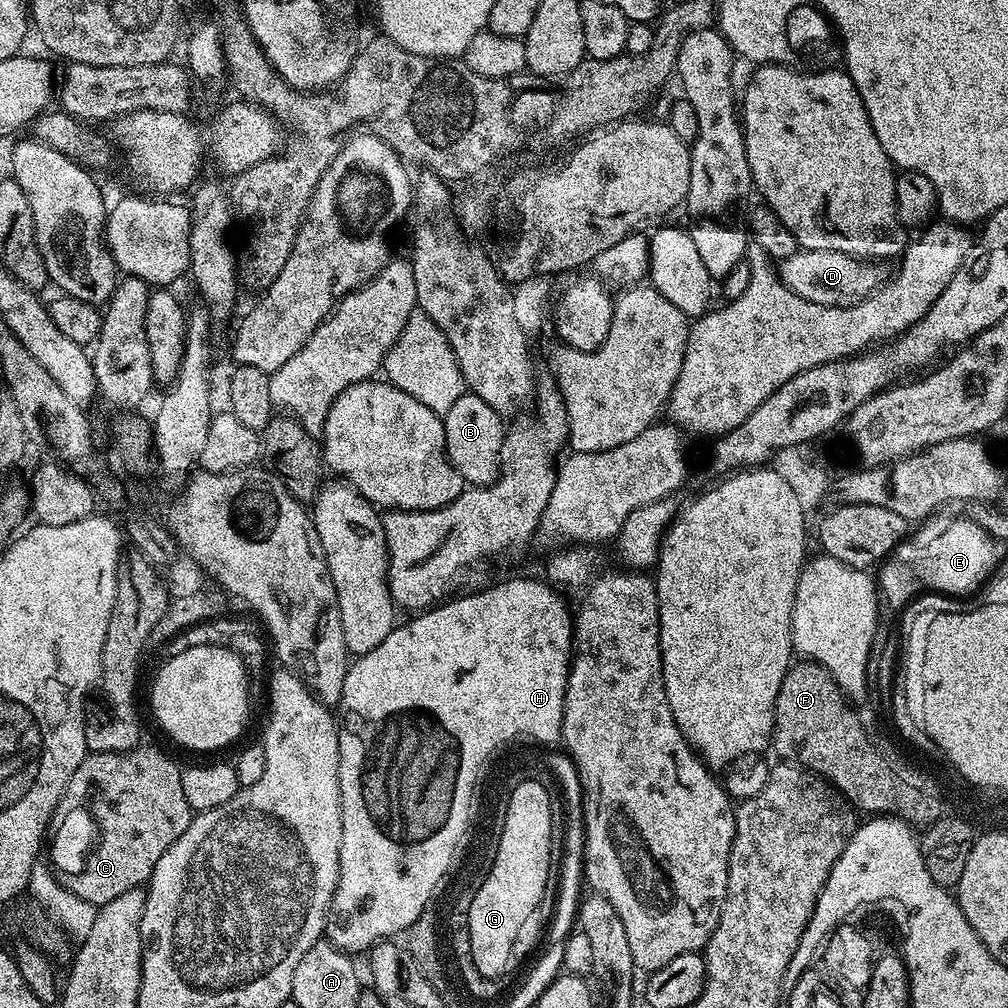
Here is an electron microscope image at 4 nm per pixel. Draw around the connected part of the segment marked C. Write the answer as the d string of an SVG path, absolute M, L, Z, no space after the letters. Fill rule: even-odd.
M147 746L134 748L129 753L94 752L85 756L82 766L78 766L74 778L70 778L64 797L60 799L60 805L56 807L54 827L50 832L50 844L52 840L52 860L50 859L50 864L59 873L62 886L66 886L66 890L78 894L78 898L86 898L86 902L99 906L106 902L114 902L114 898L126 894L126 890L147 885L154 866L158 866L158 858L162 858L162 854L166 854L166 850L170 850L170 846L184 833L186 826L190 826L194 815L190 802L186 802L186 793L182 791L181 771L181 765L176 765L166 753L159 752L156 748L147 748Z

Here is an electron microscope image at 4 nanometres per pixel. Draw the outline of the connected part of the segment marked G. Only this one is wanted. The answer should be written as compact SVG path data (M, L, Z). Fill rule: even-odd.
M533 778L520 784L511 785L506 796L506 805L510 810L510 822L504 828L504 844L496 860L496 869L490 872L488 884L482 886L480 896L473 903L473 953L474 960L481 963L482 970L491 973L503 971L504 964L510 962L510 954L516 951L516 945L522 933L529 927L530 921L537 915L544 878L549 875L551 856L551 810L550 796L538 779Z

